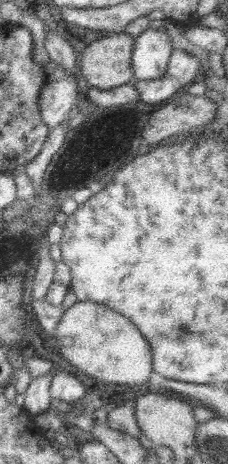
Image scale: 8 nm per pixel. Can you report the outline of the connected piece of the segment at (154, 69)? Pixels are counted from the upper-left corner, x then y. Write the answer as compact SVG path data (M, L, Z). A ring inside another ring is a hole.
M148 28L134 38L131 67L134 80L152 81L165 75L172 47L172 39L164 29Z

